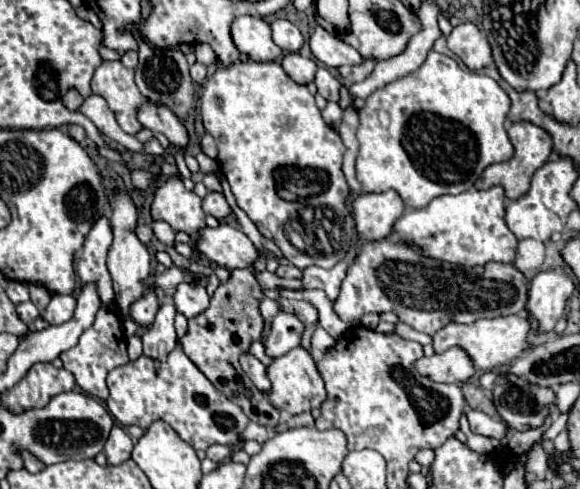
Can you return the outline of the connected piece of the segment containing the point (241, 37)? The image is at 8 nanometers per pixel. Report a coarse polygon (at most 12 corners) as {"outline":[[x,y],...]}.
{"outline":[[255,16],[231,26],[239,52],[255,62],[273,62],[283,50],[271,28]]}

